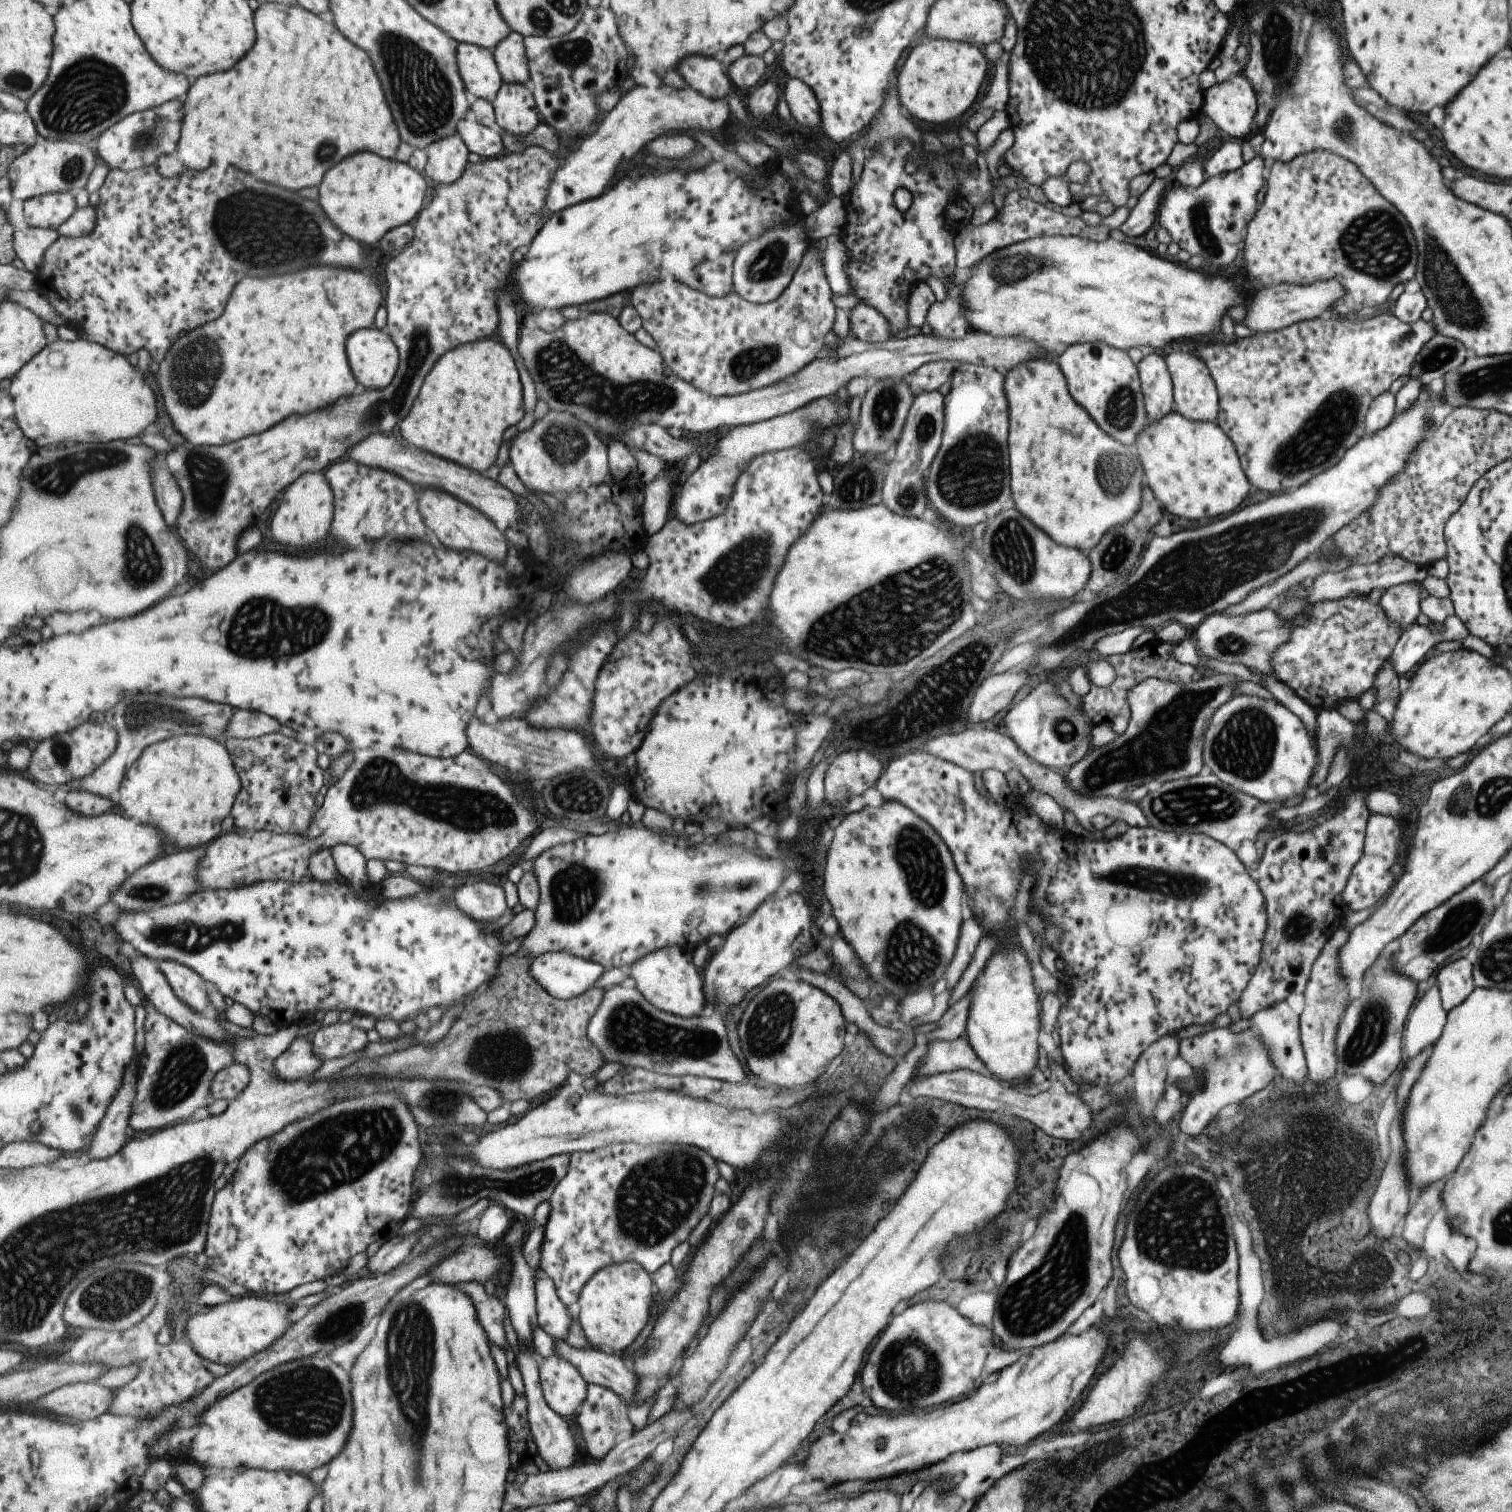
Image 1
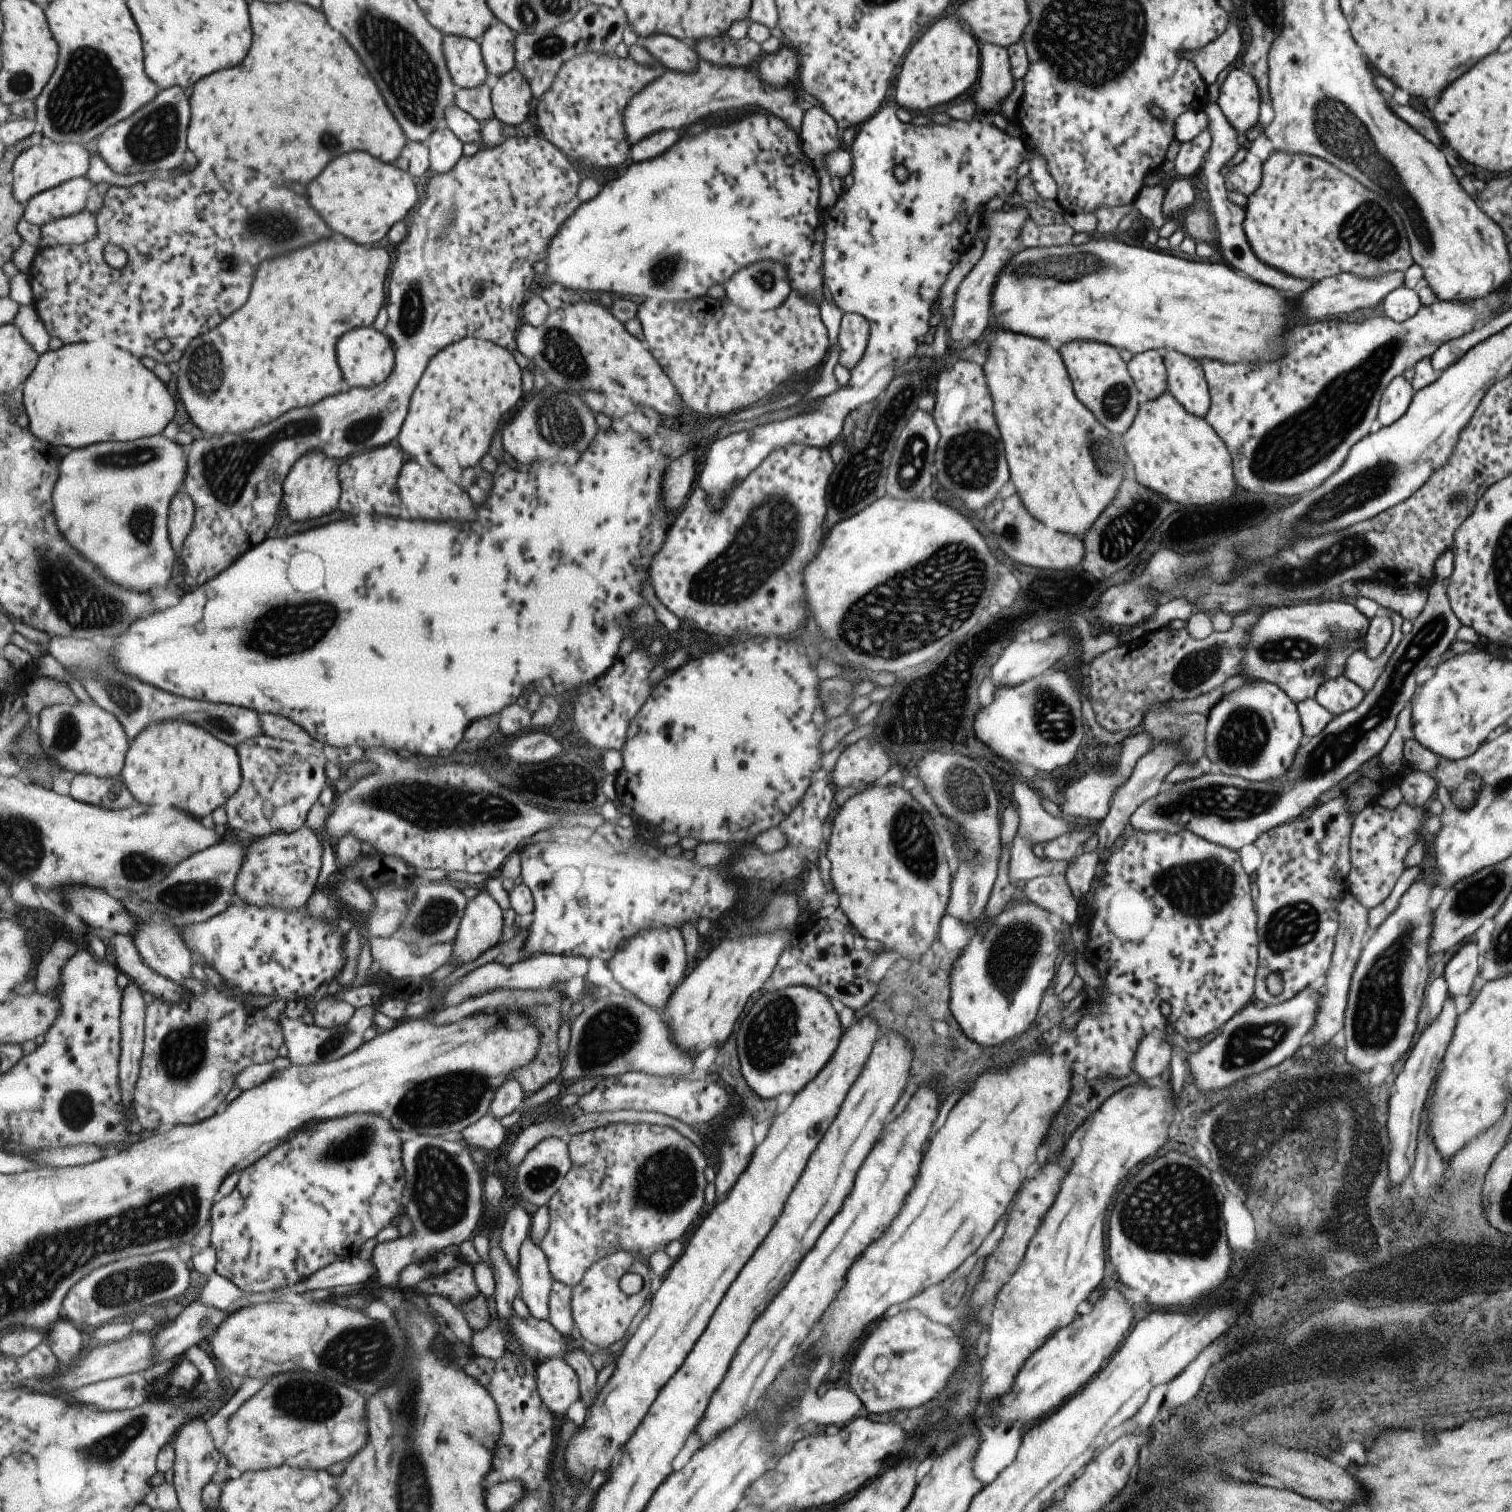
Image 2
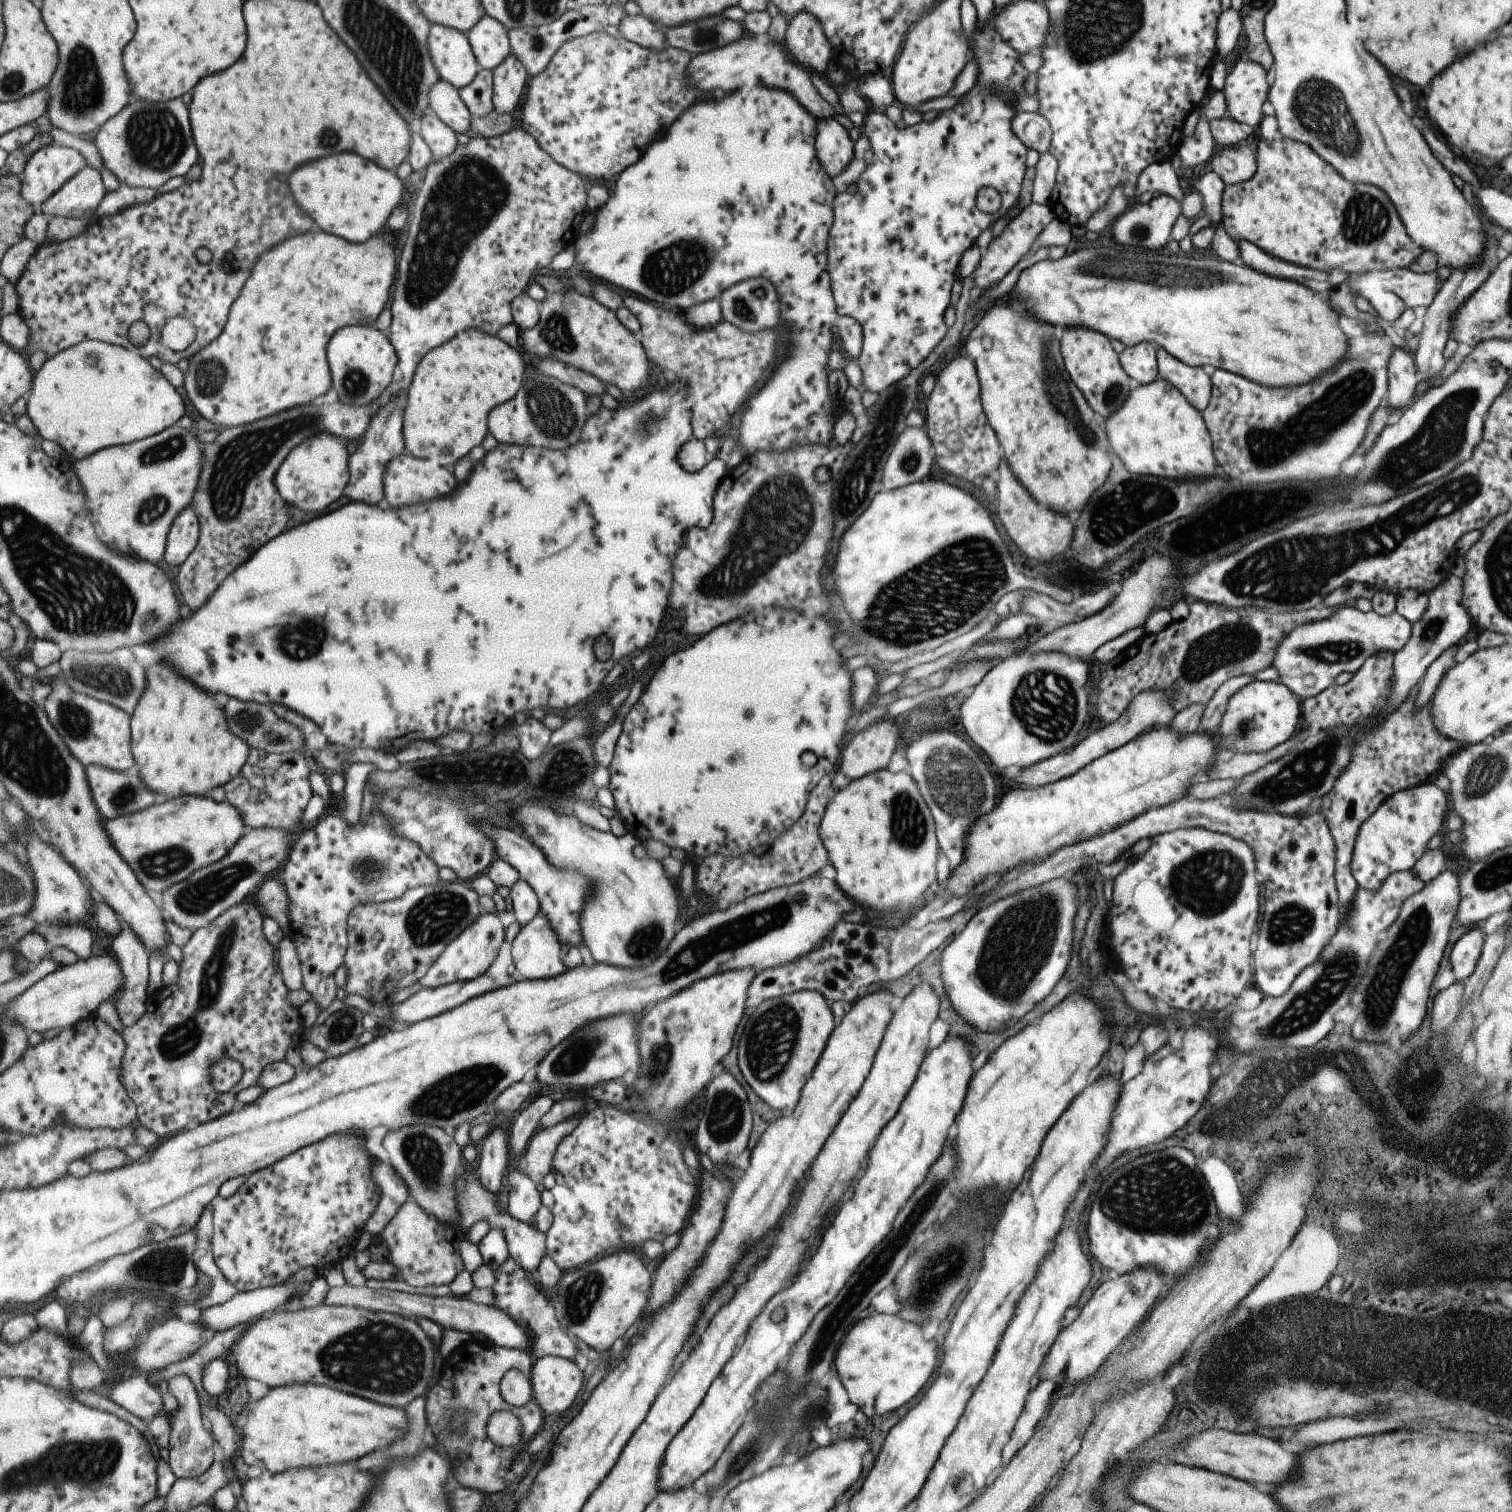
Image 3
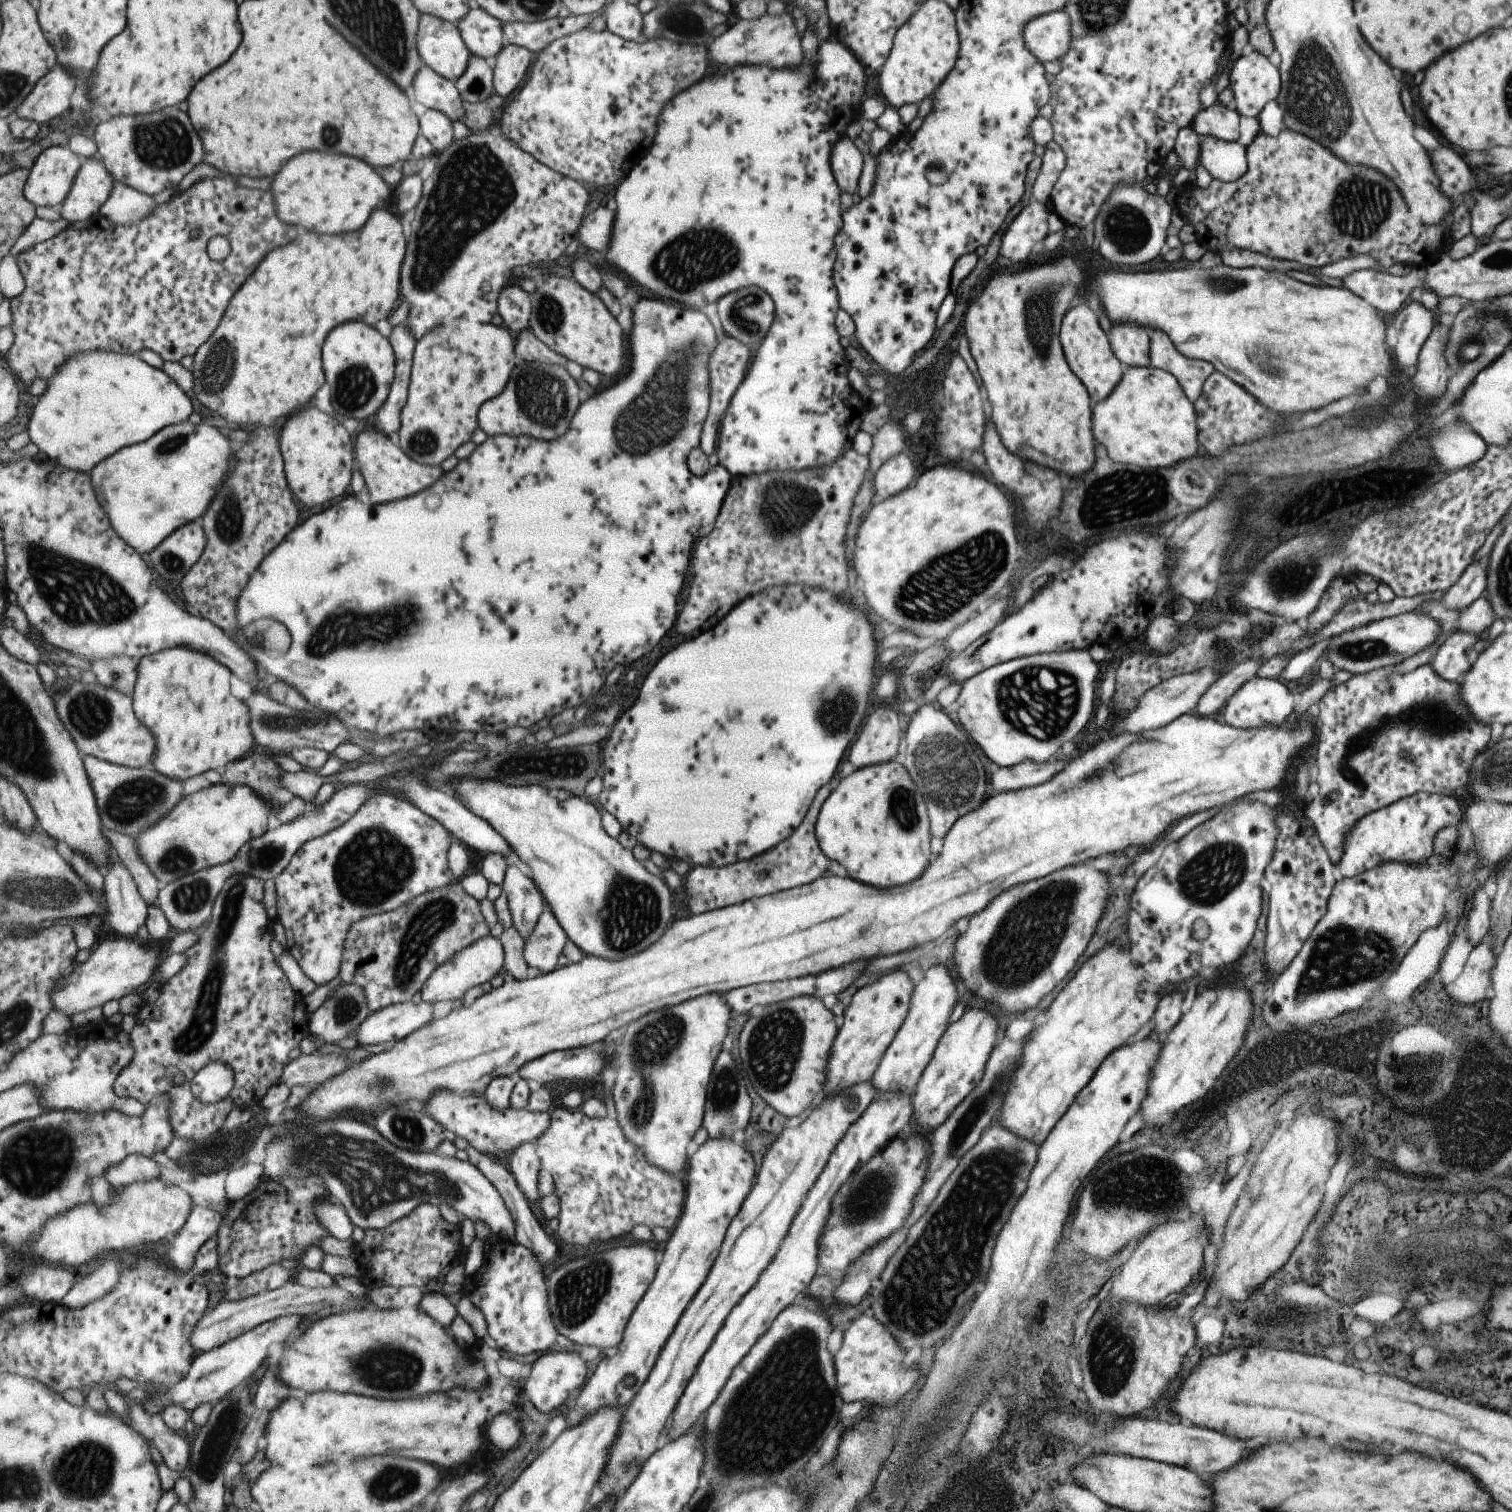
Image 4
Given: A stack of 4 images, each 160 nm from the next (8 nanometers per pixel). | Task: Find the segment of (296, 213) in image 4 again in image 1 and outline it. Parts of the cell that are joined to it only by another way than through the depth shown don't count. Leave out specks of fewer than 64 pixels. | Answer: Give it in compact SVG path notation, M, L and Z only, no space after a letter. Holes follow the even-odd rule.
M359 152L327 172L319 202L345 234L364 245L377 244L387 232L413 222L422 213L427 190L429 184L425 176L408 162L383 158L373 152Z

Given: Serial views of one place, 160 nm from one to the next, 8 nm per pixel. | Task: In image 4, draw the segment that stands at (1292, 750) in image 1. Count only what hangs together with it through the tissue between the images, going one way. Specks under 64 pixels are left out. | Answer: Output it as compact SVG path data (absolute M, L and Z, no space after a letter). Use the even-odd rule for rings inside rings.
M1252 677L1235 690L1224 703L1221 716L1226 725L1247 730L1257 730L1261 726L1285 726L1285 723L1293 716L1292 695L1292 692L1277 680Z

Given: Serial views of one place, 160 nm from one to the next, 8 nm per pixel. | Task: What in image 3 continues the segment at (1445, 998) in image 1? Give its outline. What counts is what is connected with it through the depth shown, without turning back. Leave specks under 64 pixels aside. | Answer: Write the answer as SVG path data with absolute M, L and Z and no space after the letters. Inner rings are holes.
M1475 927L1468 929L1455 941L1449 955L1449 964L1455 979L1462 979L1469 976L1477 962L1484 934Z

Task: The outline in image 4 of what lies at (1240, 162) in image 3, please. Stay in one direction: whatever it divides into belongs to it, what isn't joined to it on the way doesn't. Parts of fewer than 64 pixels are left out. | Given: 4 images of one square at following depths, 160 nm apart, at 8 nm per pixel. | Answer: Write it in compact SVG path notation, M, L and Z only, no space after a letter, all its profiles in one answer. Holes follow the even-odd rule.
M1206 136L1199 144L1198 165L1201 165L1213 180L1223 183L1238 180L1247 170L1245 147L1236 141L1223 141Z

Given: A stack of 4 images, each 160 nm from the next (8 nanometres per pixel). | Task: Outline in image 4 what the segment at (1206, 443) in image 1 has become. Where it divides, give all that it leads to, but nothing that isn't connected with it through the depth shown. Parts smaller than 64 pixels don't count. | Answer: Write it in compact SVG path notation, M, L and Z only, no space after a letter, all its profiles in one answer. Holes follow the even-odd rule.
M1150 365L1127 367L1113 392L1103 402L1091 404L1091 434L1112 462L1140 469L1167 468L1202 452L1197 441L1193 404L1187 400L1171 374Z

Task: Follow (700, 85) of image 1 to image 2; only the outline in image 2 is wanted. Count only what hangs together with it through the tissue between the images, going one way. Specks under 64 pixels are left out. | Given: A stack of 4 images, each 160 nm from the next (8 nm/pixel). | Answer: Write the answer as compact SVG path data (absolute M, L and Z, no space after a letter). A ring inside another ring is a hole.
M651 34L651 38L640 38L638 44L644 54L651 54L661 65L671 70L693 70L699 62L697 52L673 36Z

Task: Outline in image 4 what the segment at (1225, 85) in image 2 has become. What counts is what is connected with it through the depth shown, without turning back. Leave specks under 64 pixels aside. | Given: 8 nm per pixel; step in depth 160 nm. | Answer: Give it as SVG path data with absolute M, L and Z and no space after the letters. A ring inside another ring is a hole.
M1259 52L1239 56L1229 70L1229 88L1235 112L1239 116L1257 117L1267 102L1276 101L1280 90L1278 68Z

